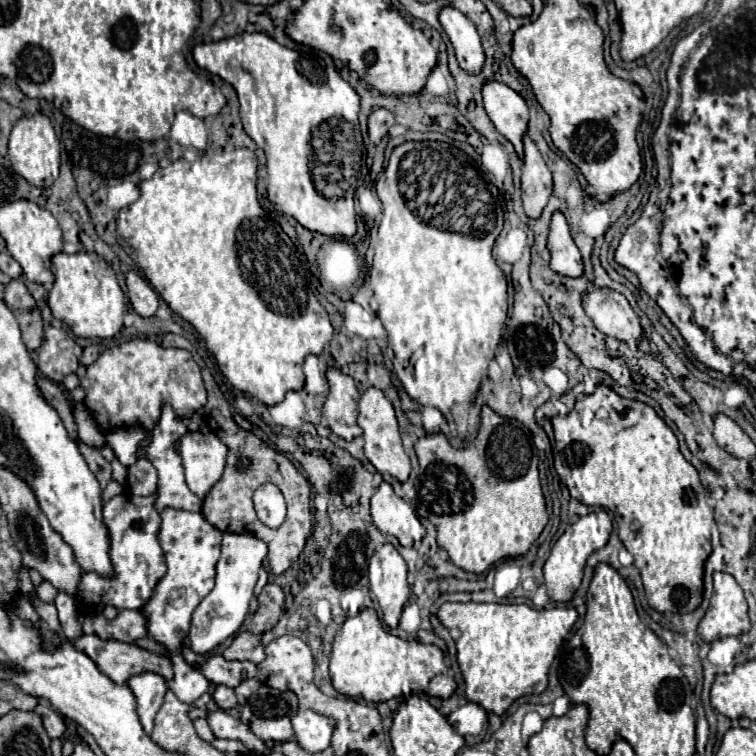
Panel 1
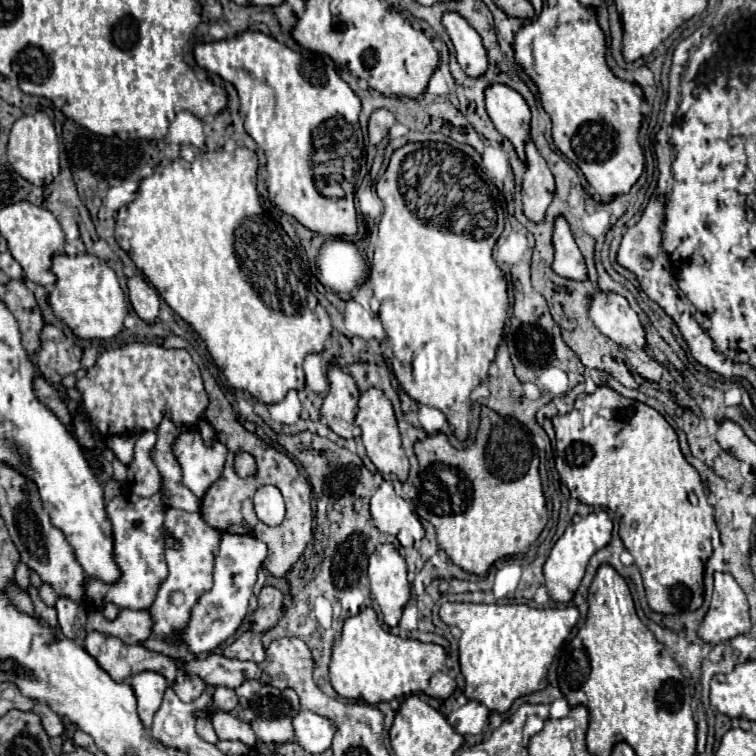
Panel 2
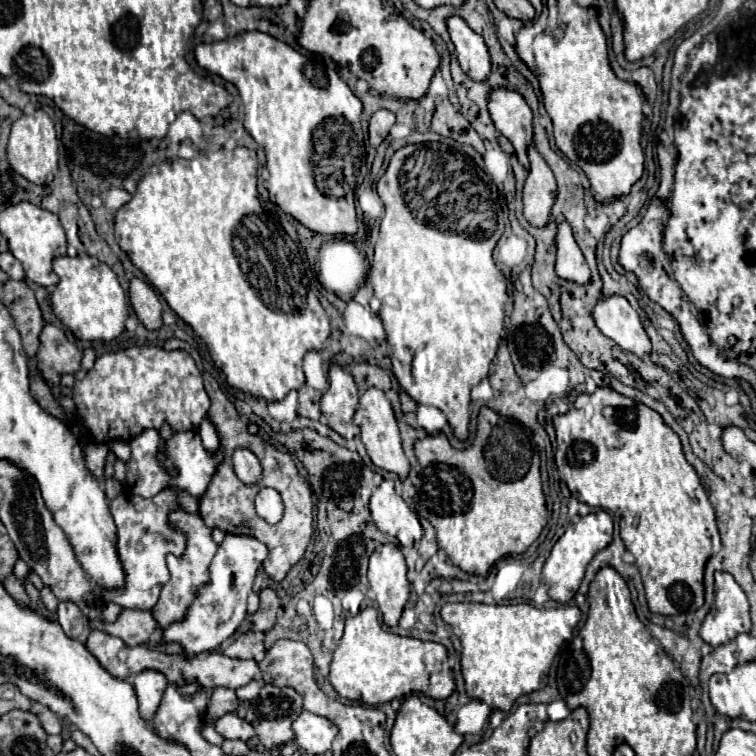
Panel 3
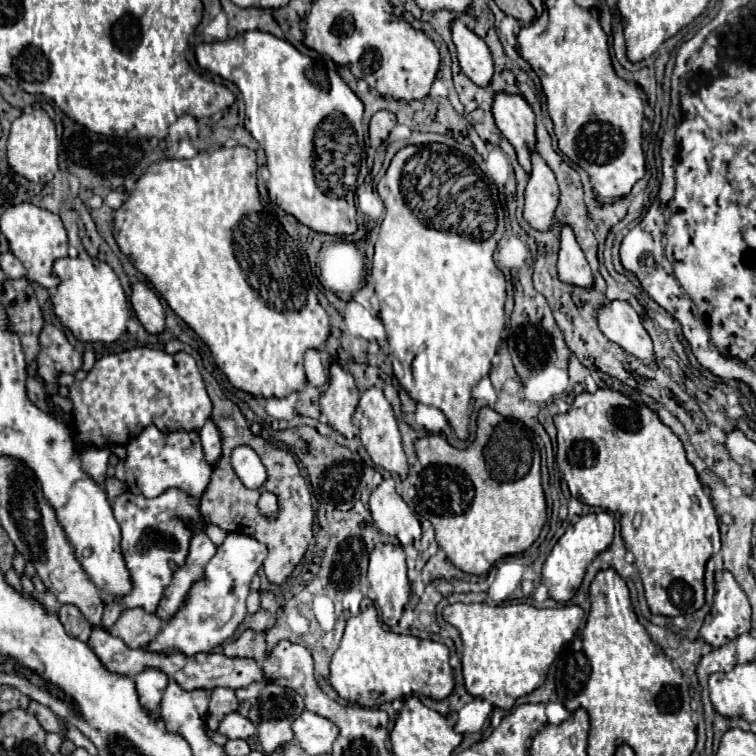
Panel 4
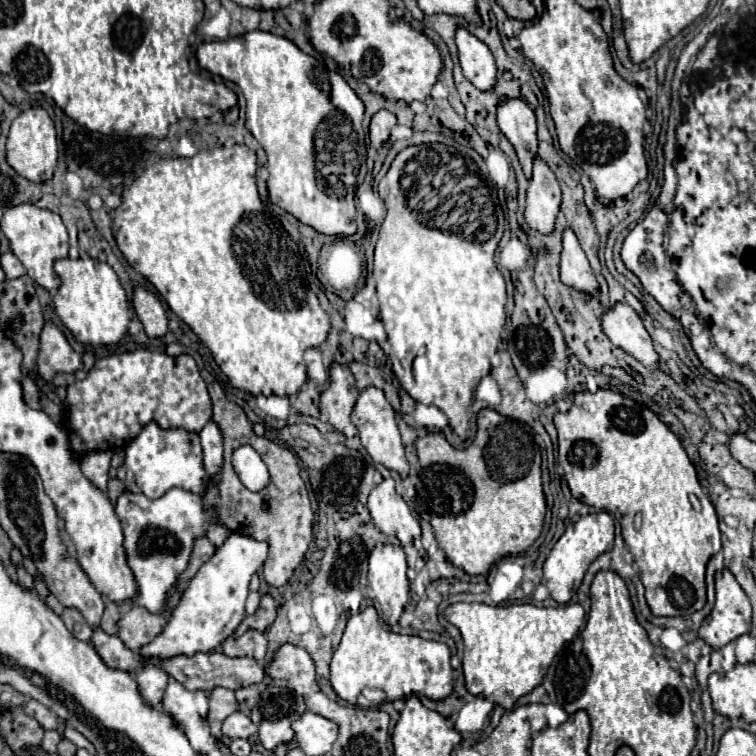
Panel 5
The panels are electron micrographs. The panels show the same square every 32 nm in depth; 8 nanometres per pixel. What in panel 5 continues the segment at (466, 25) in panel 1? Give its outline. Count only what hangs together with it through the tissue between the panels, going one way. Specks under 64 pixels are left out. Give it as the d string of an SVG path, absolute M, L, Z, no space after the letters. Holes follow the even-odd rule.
M464 28L456 32L456 46L460 52L460 66L464 76L482 92L496 86L496 62L492 52L476 36L468 34Z

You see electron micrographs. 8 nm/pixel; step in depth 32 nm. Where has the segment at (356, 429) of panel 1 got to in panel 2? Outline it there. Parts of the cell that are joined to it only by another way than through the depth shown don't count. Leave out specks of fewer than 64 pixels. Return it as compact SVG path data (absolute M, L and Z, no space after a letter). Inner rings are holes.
M330 366L328 382L330 390L322 402L322 416L328 428L332 428L338 436L346 440L352 440L360 436L360 428L354 424L360 398L356 382L352 380L350 374L342 372L342 368L338 366Z

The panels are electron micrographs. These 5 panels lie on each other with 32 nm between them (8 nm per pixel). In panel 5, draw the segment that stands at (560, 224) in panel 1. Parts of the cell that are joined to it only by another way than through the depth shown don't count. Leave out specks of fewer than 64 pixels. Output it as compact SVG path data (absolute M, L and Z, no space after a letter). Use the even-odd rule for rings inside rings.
M572 230L564 232L564 250L562 250L562 262L560 262L560 276L562 282L578 292L596 296L600 292L598 280L590 268L590 262L578 242L578 238L574 236Z

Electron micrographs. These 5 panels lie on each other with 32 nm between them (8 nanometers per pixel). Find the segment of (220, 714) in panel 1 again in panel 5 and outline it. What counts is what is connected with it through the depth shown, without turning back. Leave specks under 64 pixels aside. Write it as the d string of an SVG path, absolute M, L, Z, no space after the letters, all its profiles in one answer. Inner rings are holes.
M240 710L230 714L222 724L222 734L228 738L250 738L252 734L256 734L256 730L258 728L252 724L250 716Z

